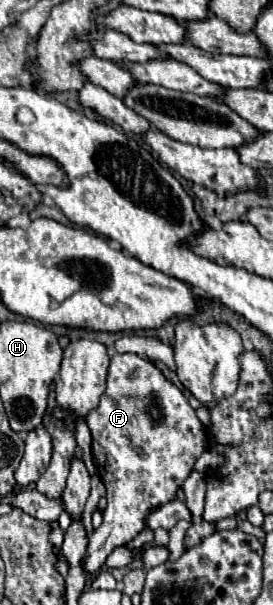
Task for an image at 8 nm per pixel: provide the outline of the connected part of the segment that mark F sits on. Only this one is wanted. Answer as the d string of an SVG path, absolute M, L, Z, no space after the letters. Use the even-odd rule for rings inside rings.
M136 353L112 355L106 391L100 397L98 409L86 417L86 423L92 433L92 457L98 475L106 485L108 499L108 507L102 511L102 525L92 533L84 557L84 569L88 573L96 573L112 549L130 543L144 529L144 521L148 519L148 513L154 511L154 507L160 507L176 497L178 487L182 487L186 477L192 473L196 459L202 455L202 451L208 449L208 435L184 393L172 385L160 373L160 369L156 369L156 365Z

